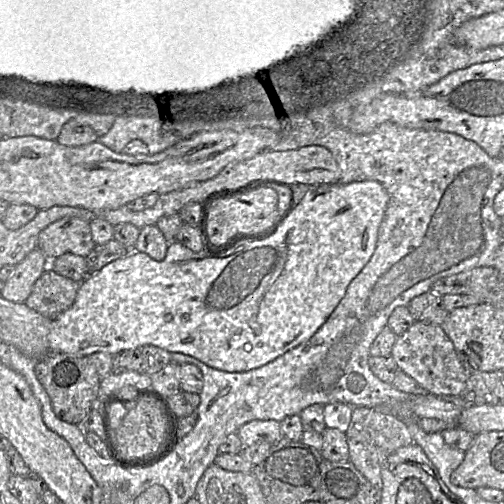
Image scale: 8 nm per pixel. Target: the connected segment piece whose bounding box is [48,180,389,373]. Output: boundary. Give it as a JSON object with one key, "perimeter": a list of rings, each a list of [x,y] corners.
{"perimeter":[[[364,180],[364,181],[351,182],[347,184],[341,184],[341,183],[321,184],[319,186],[312,187],[304,196],[304,198],[298,204],[295,204],[295,207],[293,208],[291,213],[288,215],[288,217],[284,220],[284,222],[281,224],[281,226],[278,228],[278,230],[267,239],[240,243],[237,246],[229,249],[228,251],[220,255],[215,255],[212,251],[207,251],[207,253],[196,253],[190,250],[189,248],[185,247],[181,243],[177,241],[173,241],[173,242],[170,242],[167,249],[166,256],[161,261],[153,259],[146,253],[131,251],[131,253],[128,254],[127,256],[117,259],[113,262],[110,262],[109,264],[105,265],[102,269],[100,269],[98,272],[94,274],[89,274],[82,282],[80,282],[80,287],[77,292],[73,305],[69,309],[61,313],[59,316],[52,319],[51,329],[48,334],[49,352],[64,353],[72,356],[77,356],[77,357],[90,356],[96,352],[104,352],[104,353],[109,353],[115,356],[123,351],[134,350],[134,349],[142,348],[145,346],[153,345],[153,346],[165,349],[171,353],[182,353],[182,354],[190,355],[212,368],[222,370],[225,372],[237,372],[237,373],[247,372],[252,369],[264,366],[272,362],[279,356],[285,354],[287,351],[309,340],[319,330],[319,328],[327,321],[327,319],[333,313],[333,311],[335,310],[339,302],[345,296],[345,293],[351,281],[360,273],[360,271],[371,259],[377,245],[379,229],[383,221],[388,202],[389,202],[389,194],[386,191],[386,189],[382,186],[382,184],[379,183],[378,181]]]}

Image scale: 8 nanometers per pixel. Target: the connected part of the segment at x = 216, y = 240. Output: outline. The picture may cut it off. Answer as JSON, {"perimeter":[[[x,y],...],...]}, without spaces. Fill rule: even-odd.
{"perimeter":[[[262,187],[242,195],[227,194],[216,200],[209,208],[207,215],[207,235],[215,245],[229,241],[238,233],[259,232],[271,228],[289,207],[289,200],[285,200],[283,190],[288,187]],[[282,188],[283,206],[279,208],[280,195],[276,189]]]}

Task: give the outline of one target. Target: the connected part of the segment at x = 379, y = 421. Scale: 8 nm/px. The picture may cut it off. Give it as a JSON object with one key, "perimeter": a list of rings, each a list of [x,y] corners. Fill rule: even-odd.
{"perimeter":[[[353,407],[351,421],[345,431],[349,461],[377,489],[382,489],[381,469],[387,458],[398,448],[414,443],[406,422],[393,414],[373,408]]]}

